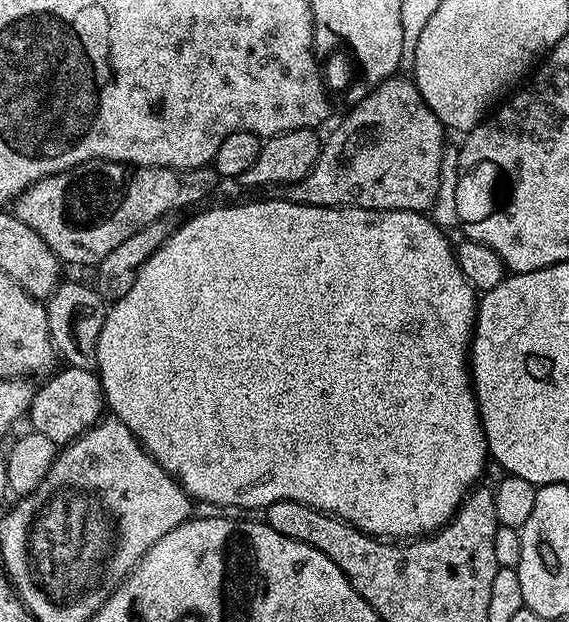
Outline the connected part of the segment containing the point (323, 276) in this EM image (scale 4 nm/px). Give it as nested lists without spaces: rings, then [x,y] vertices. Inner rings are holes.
[[[271,198],[271,200],[258,200],[255,204],[234,204],[231,208],[210,208],[207,212],[197,212],[193,213],[195,216],[191,220],[186,220],[183,224],[179,223],[175,227],[174,233],[160,246],[160,250],[156,250],[156,254],[152,254],[152,258],[148,258],[148,262],[142,264],[132,282],[132,290],[128,290],[128,294],[124,294],[124,298],[113,301],[109,305],[106,321],[100,330],[96,371],[98,381],[102,383],[105,407],[109,411],[110,408],[114,411],[111,412],[113,419],[120,421],[124,426],[128,426],[130,433],[144,445],[151,458],[167,474],[178,481],[178,485],[183,488],[187,496],[195,501],[203,500],[206,504],[215,504],[218,507],[215,509],[258,508],[258,510],[264,510],[272,502],[291,500],[292,502],[307,504],[310,508],[317,508],[319,512],[329,512],[345,520],[347,524],[354,528],[360,529],[367,536],[375,538],[421,537],[424,532],[424,529],[422,529],[422,512],[432,511],[434,504],[448,503],[453,496],[456,498],[455,501],[465,500],[475,485],[481,481],[478,479],[481,478],[486,464],[488,465],[486,435],[482,429],[482,416],[478,413],[478,399],[474,396],[474,382],[470,375],[470,341],[474,339],[474,319],[478,317],[479,297],[476,295],[474,287],[468,282],[468,278],[464,278],[464,274],[460,274],[460,266],[454,257],[452,244],[446,241],[445,234],[429,220],[431,218],[429,215],[421,212],[409,212],[408,210],[396,210],[395,208],[321,208],[311,204],[293,204],[290,200]],[[290,340],[302,340],[302,364],[298,364],[298,348]],[[302,392],[306,392],[306,400],[298,400],[301,398]],[[310,440],[314,440],[314,444],[318,444],[318,440],[326,440],[326,444],[330,444],[333,452],[346,451],[346,456],[350,456],[350,464],[358,464],[358,496],[390,496],[390,508],[396,510],[394,516],[390,516],[390,508],[386,508],[386,504],[374,504],[374,508],[378,508],[378,512],[374,512],[374,516],[386,516],[386,520],[362,520],[362,516],[366,516],[366,508],[370,508],[370,504],[334,504],[334,496],[326,496],[326,500],[322,500],[322,495],[318,489],[320,481],[313,480],[312,484],[306,484],[306,472],[310,472]]]

